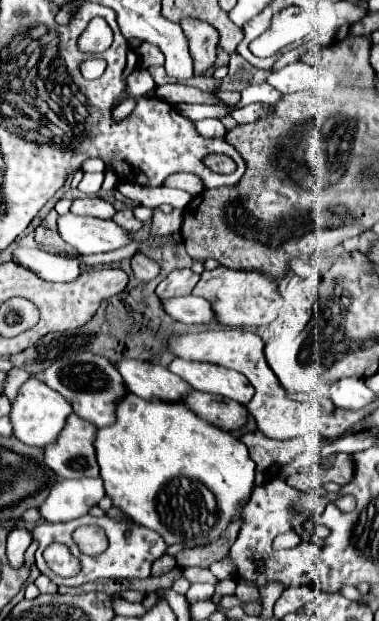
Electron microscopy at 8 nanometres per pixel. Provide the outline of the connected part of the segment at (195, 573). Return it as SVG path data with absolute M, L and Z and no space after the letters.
M182 567L182 575L190 581L190 583L194 583L194 581L206 581L206 583L212 583L212 585L216 585L216 577L210 573L210 569L206 569L206 567Z

